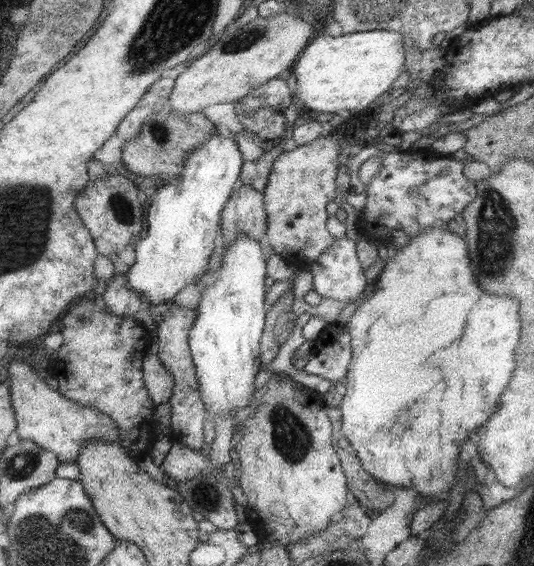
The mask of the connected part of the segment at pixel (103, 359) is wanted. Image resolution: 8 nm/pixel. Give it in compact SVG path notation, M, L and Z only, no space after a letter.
M91 295L84 296L78 304L74 304L68 310L68 314L62 316L60 324L62 324L60 334L64 341L57 356L64 362L65 371L55 373L59 382L58 391L62 393L62 396L96 409L116 421L120 429L120 438L117 442L126 449L128 456L138 460L148 453L156 440L156 404L146 388L142 370L143 358L149 349L148 330L135 317L110 313L98 296Z

